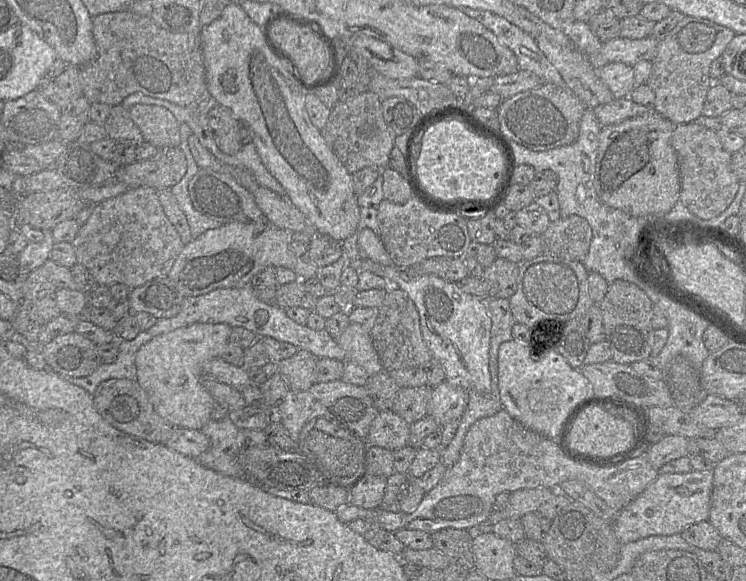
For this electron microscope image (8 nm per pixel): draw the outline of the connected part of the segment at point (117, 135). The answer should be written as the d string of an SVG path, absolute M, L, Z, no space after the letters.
M124 105L112 106L109 119L105 123L108 137L117 142L141 145L146 140L139 127L132 120L129 108Z

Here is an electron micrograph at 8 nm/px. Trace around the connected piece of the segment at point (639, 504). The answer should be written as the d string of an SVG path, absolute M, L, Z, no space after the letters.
M692 470L687 473L662 473L625 508L611 523L621 544L652 535L672 535L709 519L713 489L713 471Z

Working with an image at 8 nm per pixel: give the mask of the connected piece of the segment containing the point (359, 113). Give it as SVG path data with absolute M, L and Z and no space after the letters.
M369 90L353 99L339 101L331 109L327 123L321 130L325 141L350 174L365 167L382 170L389 166L396 135L384 120L381 101Z

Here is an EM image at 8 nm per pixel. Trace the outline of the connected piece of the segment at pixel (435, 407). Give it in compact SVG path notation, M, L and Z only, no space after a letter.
M443 381L430 391L428 415L440 426L452 420L459 420L464 414L469 400L468 389Z

